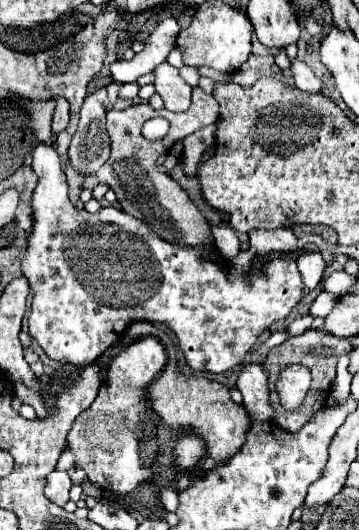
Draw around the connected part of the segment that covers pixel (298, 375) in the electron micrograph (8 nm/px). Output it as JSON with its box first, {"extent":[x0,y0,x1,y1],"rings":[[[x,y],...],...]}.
{"extent":[275,364,311,410],"rings":[[[291,364],[291,366],[283,368],[283,372],[279,374],[279,378],[275,382],[281,406],[285,410],[299,408],[301,400],[309,392],[309,384],[311,384],[309,368],[301,366],[301,364]]]}

